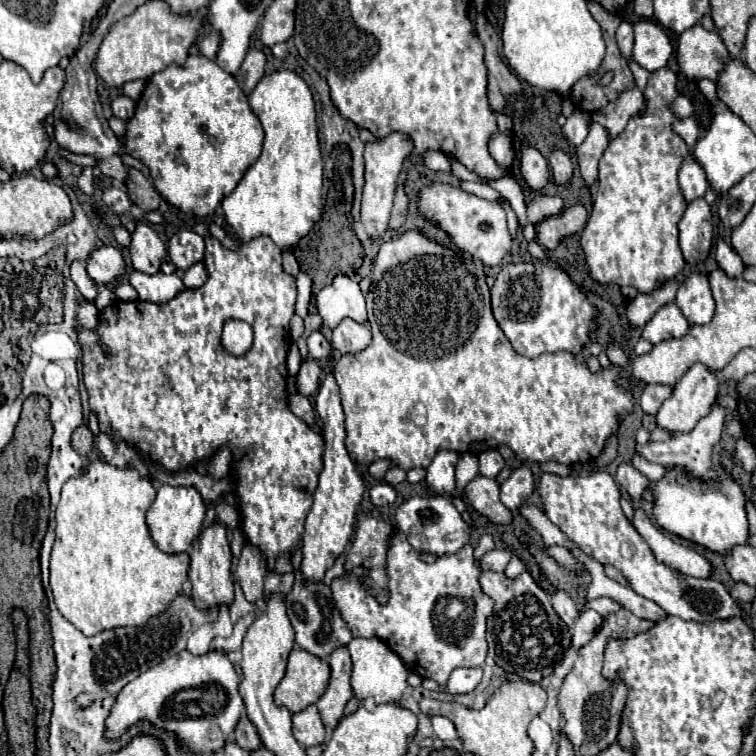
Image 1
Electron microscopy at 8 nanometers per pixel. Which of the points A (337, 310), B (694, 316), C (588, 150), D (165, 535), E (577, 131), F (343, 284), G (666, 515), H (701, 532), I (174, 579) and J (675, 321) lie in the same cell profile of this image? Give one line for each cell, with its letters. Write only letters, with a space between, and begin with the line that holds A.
A F
B
C
D
E
G H
I
J

